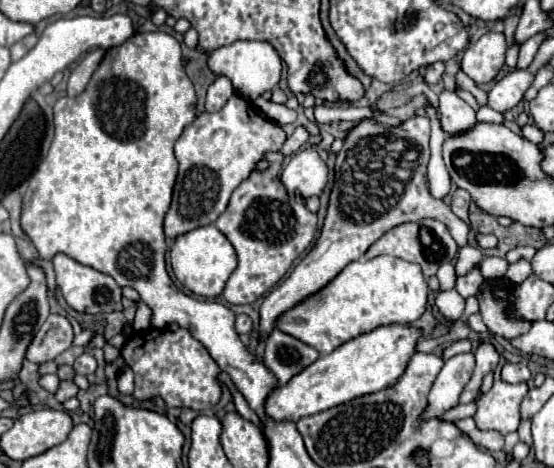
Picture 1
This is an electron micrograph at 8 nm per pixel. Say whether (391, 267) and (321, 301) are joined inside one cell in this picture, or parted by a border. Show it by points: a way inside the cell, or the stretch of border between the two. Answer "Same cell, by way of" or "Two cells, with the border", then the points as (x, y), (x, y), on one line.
Same cell, by way of (351, 288)

